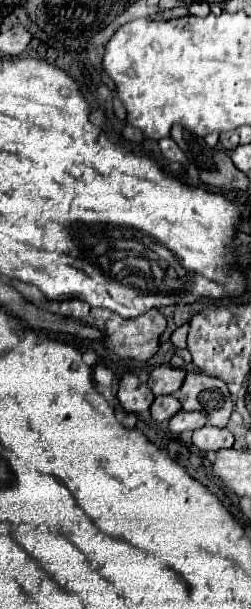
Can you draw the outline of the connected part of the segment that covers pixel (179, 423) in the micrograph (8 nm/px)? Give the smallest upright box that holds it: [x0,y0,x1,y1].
[170,410,206,434]

